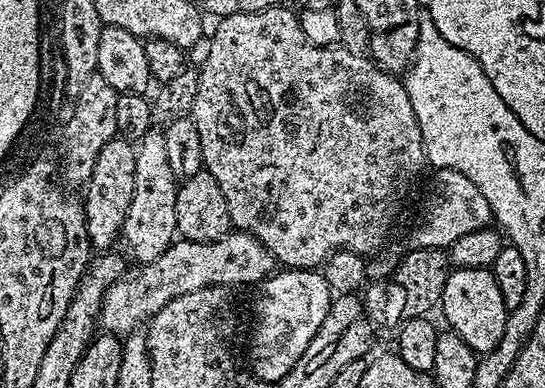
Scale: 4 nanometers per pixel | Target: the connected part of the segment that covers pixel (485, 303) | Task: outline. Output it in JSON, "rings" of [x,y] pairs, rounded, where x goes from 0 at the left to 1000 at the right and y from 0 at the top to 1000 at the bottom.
{"rings":[[[846,688],[824,696],[804,791],[815,799],[815,822],[822,830],[817,835],[840,858],[840,869],[848,869],[848,879],[855,879],[875,918],[892,912],[914,889],[914,879],[921,879],[934,799],[921,776],[921,755],[914,745],[914,724],[906,724],[903,696]]]}

